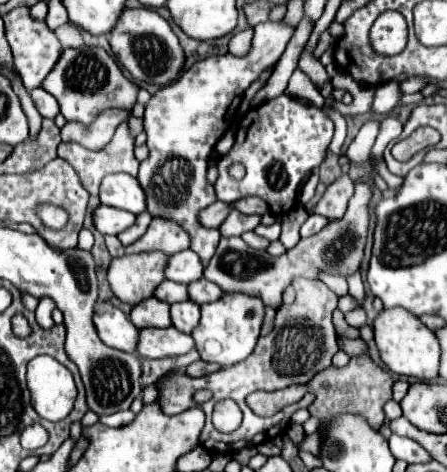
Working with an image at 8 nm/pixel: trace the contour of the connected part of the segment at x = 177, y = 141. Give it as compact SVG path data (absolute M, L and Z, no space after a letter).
M261 23L255 27L249 53L235 57L209 55L207 59L185 69L179 79L161 87L145 109L145 131L149 157L141 161L137 181L145 191L147 211L153 217L165 217L181 225L191 239L191 251L207 265L219 245L219 231L207 229L199 223L199 211L217 201L213 185L207 181L209 157L215 143L229 129L245 89L261 75L265 67L271 67L283 55L293 29L277 23Z

